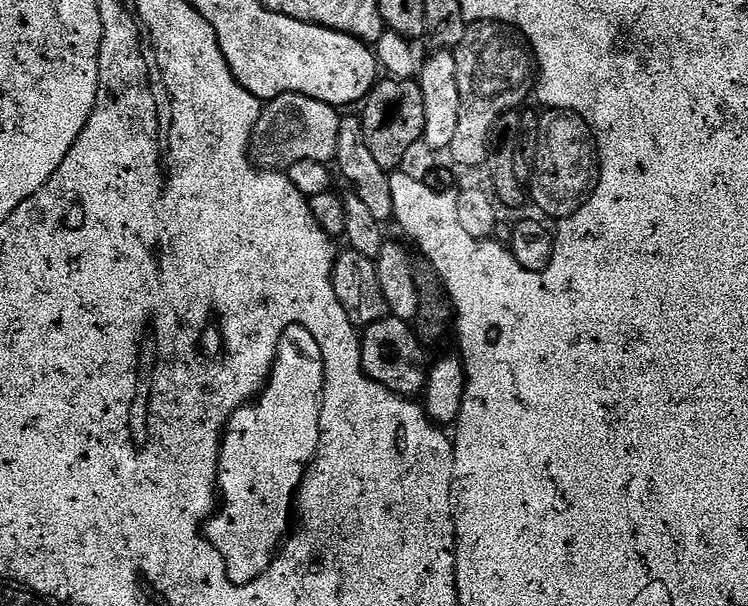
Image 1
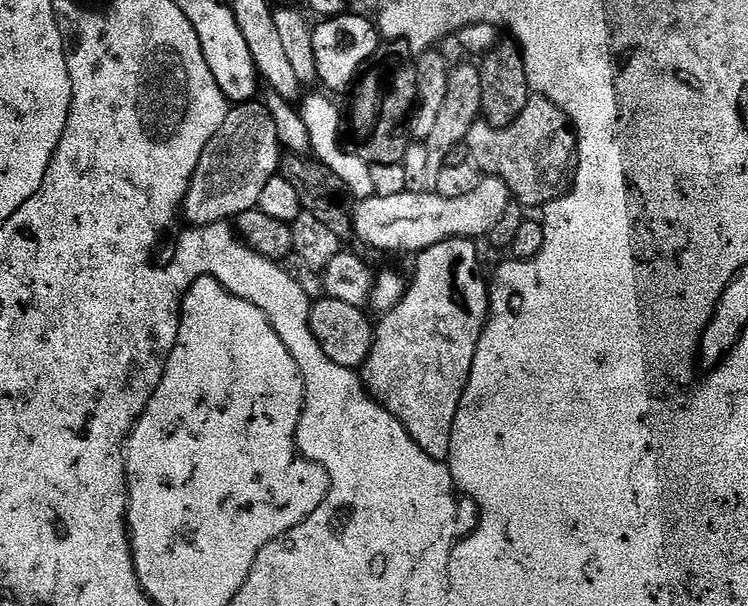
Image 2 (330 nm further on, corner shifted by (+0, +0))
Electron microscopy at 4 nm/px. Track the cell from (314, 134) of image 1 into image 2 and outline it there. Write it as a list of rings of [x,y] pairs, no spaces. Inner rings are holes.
[[[240,102],[229,107],[226,122],[210,138],[206,150],[196,161],[196,173],[188,182],[188,193],[184,196],[183,211],[189,212],[196,219],[197,225],[228,222],[240,216],[243,212],[249,212],[251,208],[259,205],[262,198],[262,189],[266,182],[270,182],[272,176],[277,175],[282,163],[282,147],[275,130],[274,118],[271,117],[263,103]]]

